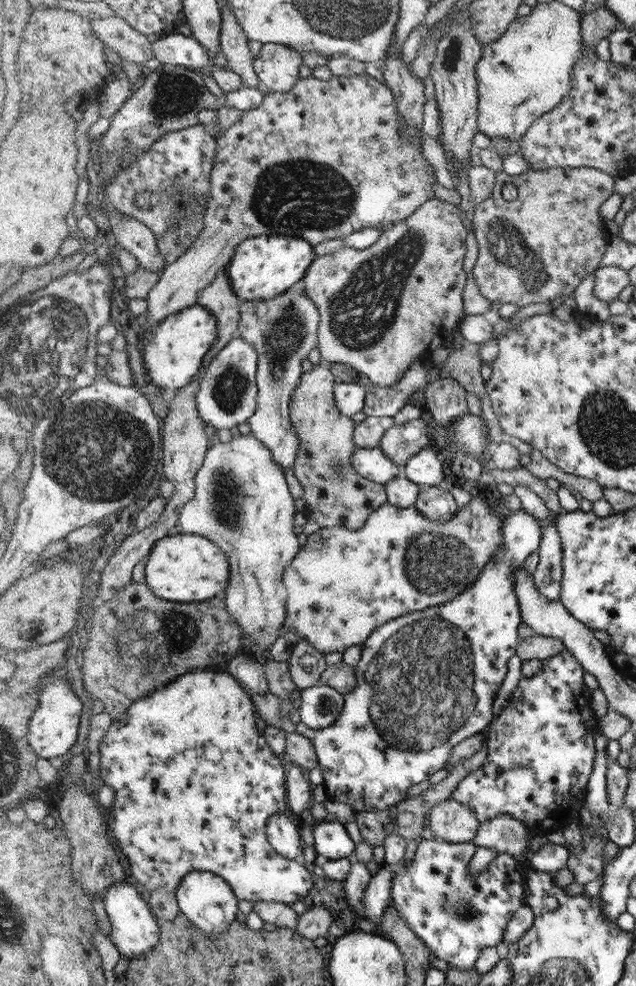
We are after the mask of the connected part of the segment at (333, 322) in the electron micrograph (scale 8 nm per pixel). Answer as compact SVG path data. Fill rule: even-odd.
M434 197L421 204L403 221L395 222L384 229L381 237L372 246L368 246L366 249L345 246L332 254L318 257L314 262L311 262L303 278L304 292L319 309L321 320L319 322L319 344L317 347L322 362L327 364L331 362L349 364L361 374L365 374L367 380L370 380L370 384L395 388L398 382L402 380L404 372L419 363L419 358L424 352L432 352L440 346L450 346L456 338L457 319L462 312L462 290L464 290L464 284L466 284L466 274L462 270L462 260L464 260L464 254L466 254L464 242L466 242L466 230L464 230L464 222L458 216L458 208L452 203Z

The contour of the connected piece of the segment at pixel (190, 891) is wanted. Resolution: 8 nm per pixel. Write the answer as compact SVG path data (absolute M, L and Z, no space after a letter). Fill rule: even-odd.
M208 871L191 872L181 882L176 896L184 914L210 939L226 934L230 923L236 919L238 899L232 887L219 874Z

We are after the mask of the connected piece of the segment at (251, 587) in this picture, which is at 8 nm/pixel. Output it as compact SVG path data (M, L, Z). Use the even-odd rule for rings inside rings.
M254 433L234 435L229 442L221 442L208 451L204 467L197 478L197 496L188 502L180 513L183 533L204 535L211 538L230 562L230 582L224 592L225 604L232 618L244 629L247 653L268 650L279 636L286 618L288 590L284 587L283 570L298 554L298 540L294 534L294 514L297 504L288 490L284 469L280 468L271 450L264 446Z

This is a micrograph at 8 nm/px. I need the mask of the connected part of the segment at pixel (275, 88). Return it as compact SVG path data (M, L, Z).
M264 44L253 60L253 69L259 82L267 86L270 92L282 92L290 90L299 81L299 68L302 63L303 55L291 47L282 44Z

